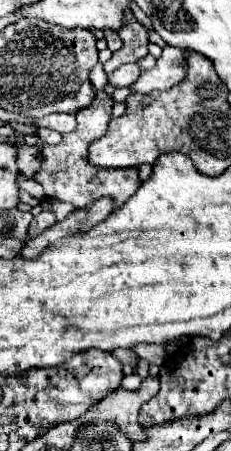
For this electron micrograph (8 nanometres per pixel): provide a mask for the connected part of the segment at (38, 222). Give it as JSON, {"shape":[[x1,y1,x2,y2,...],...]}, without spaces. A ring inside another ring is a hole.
{"shape":[[41,212,41,214,37,214,37,216,33,216,33,220,31,220,31,224,29,224,29,238,35,238,35,236,39,236,45,228,49,228,49,226,53,226,57,222,57,218,55,218,55,214,53,212]]}

